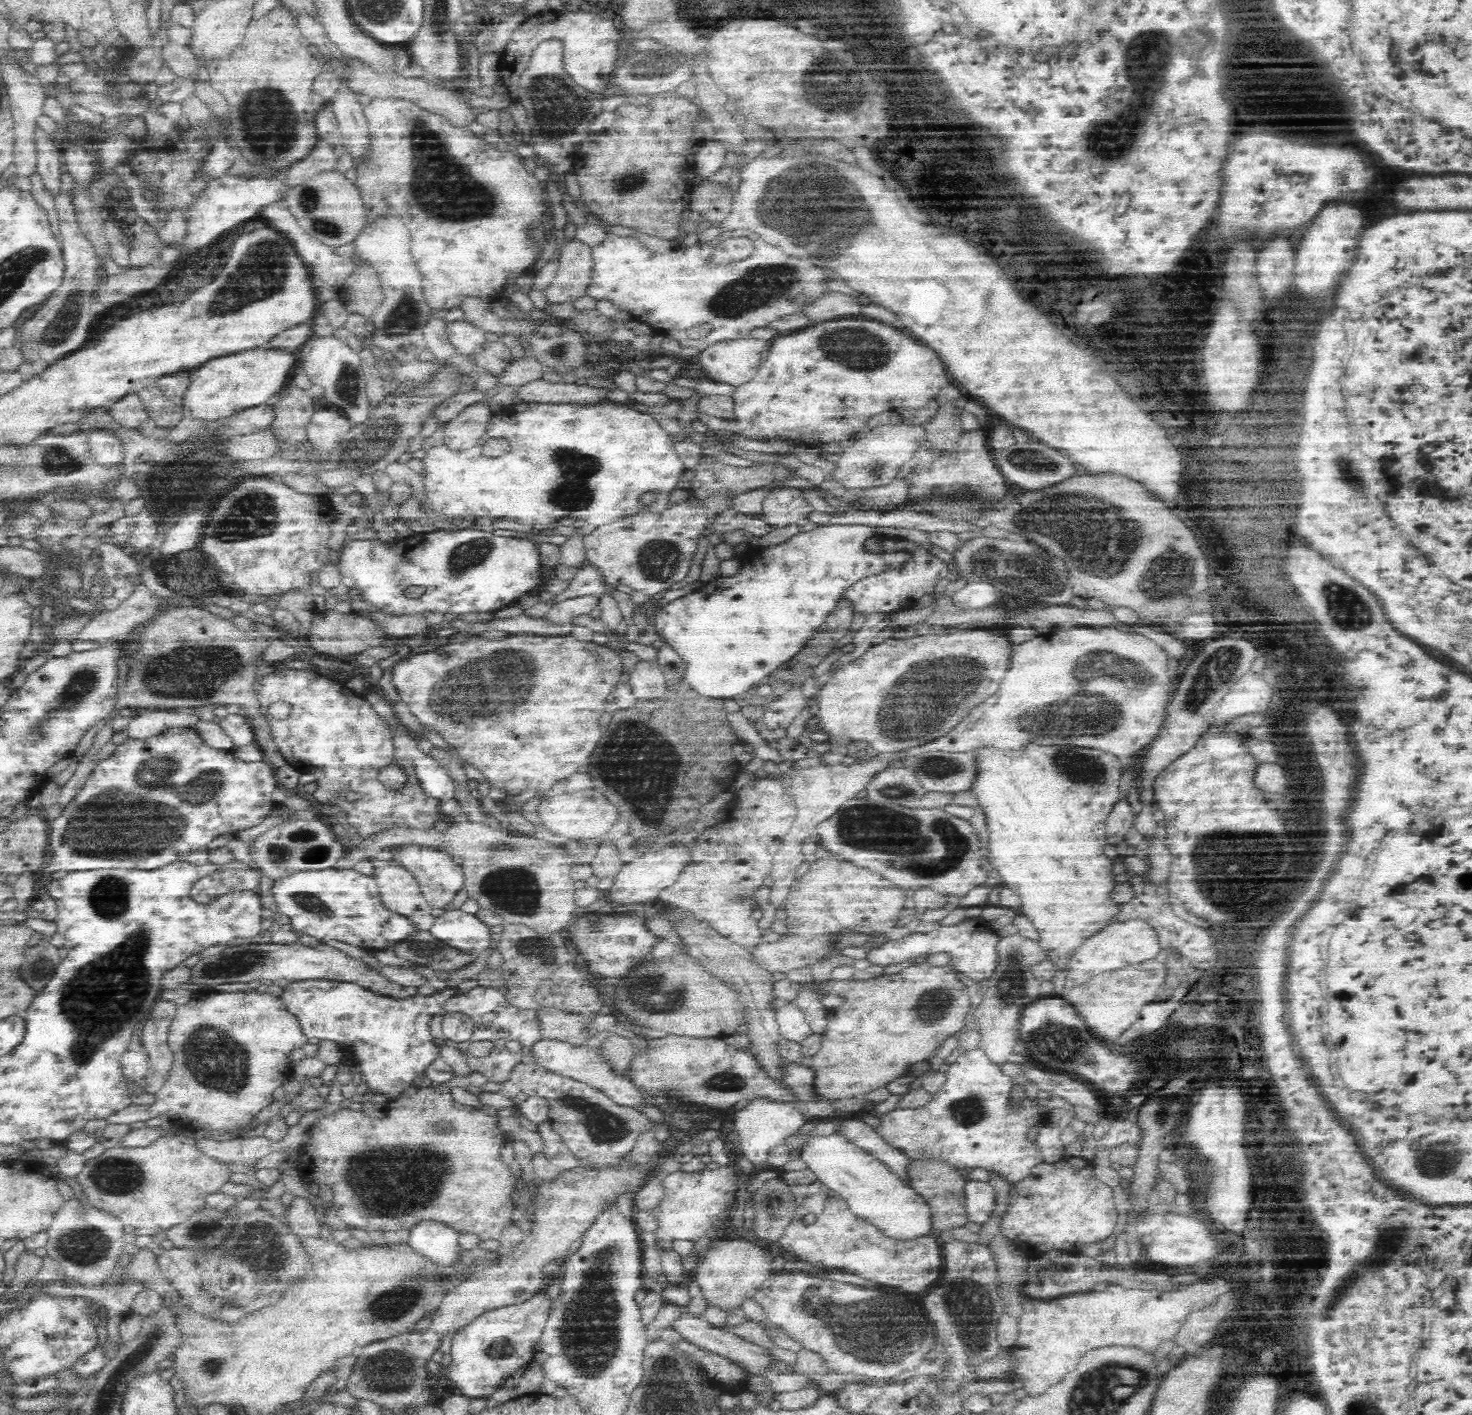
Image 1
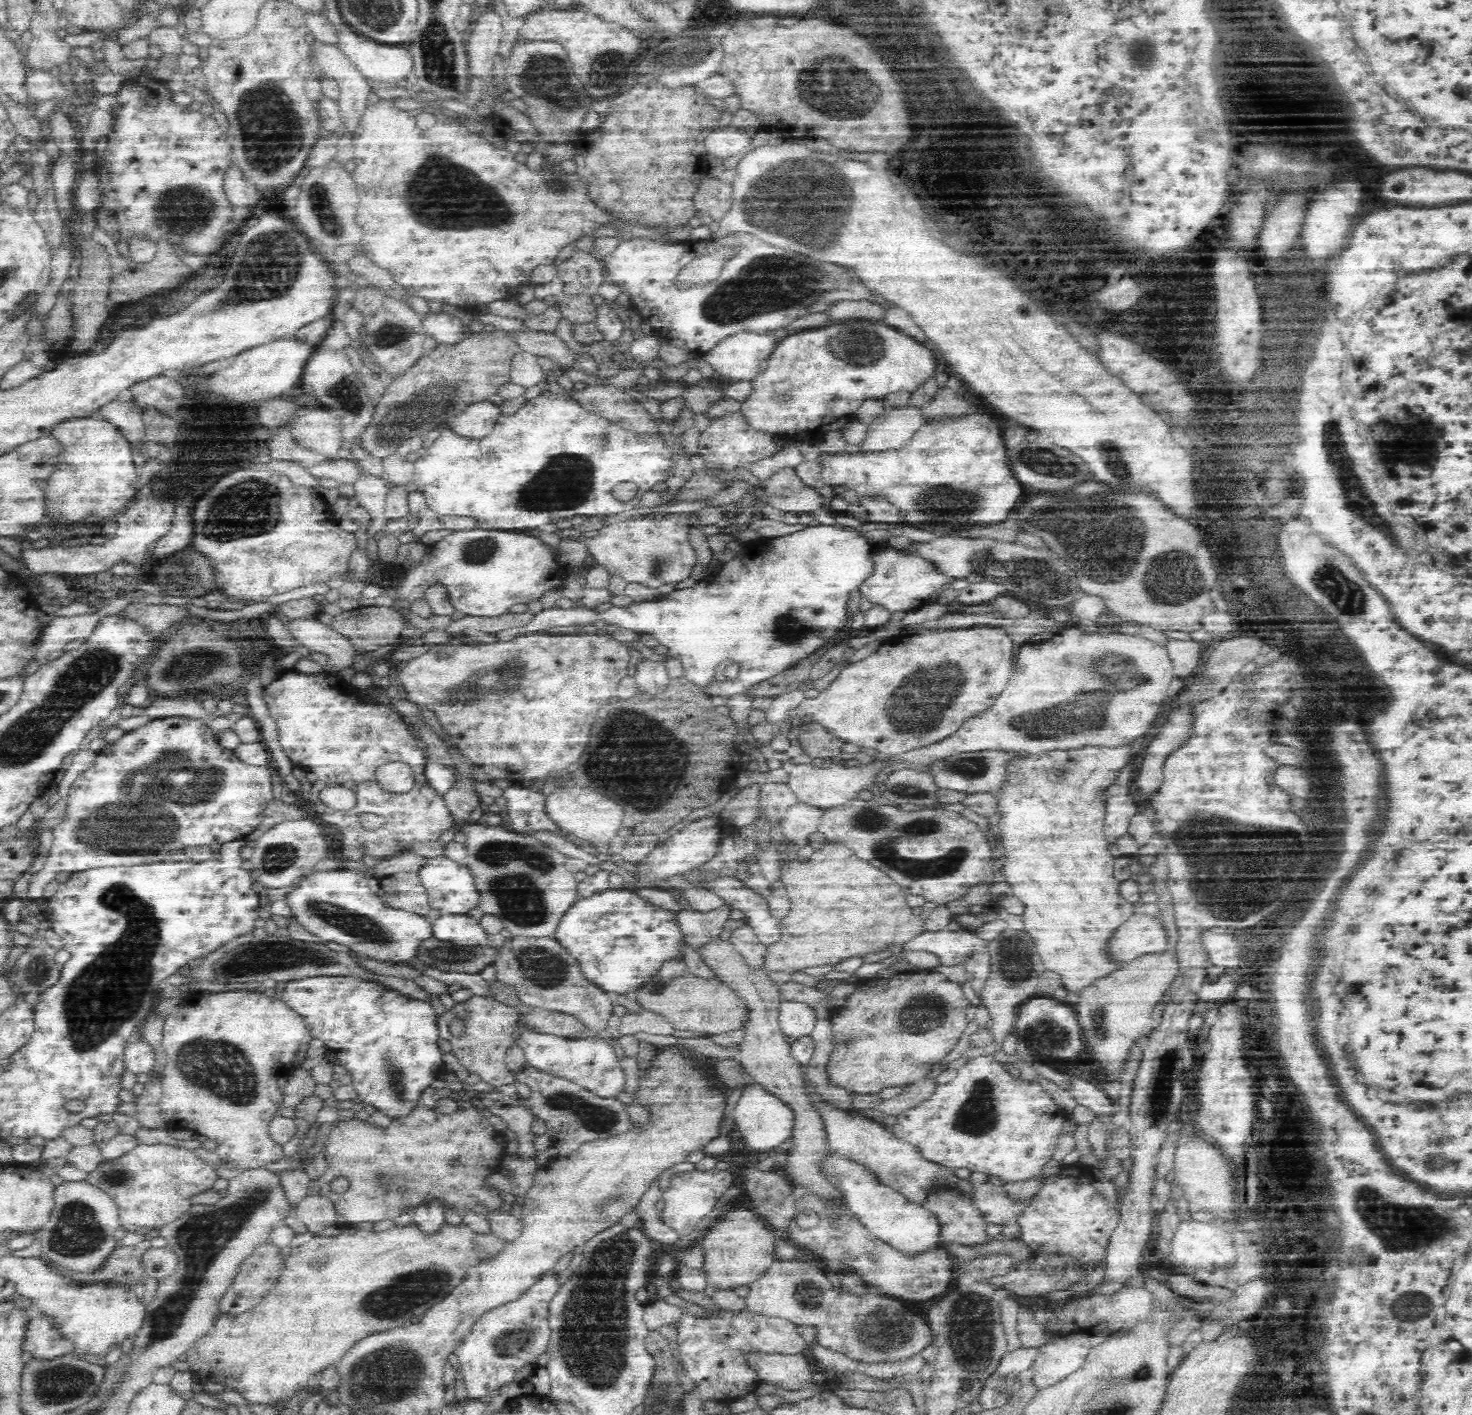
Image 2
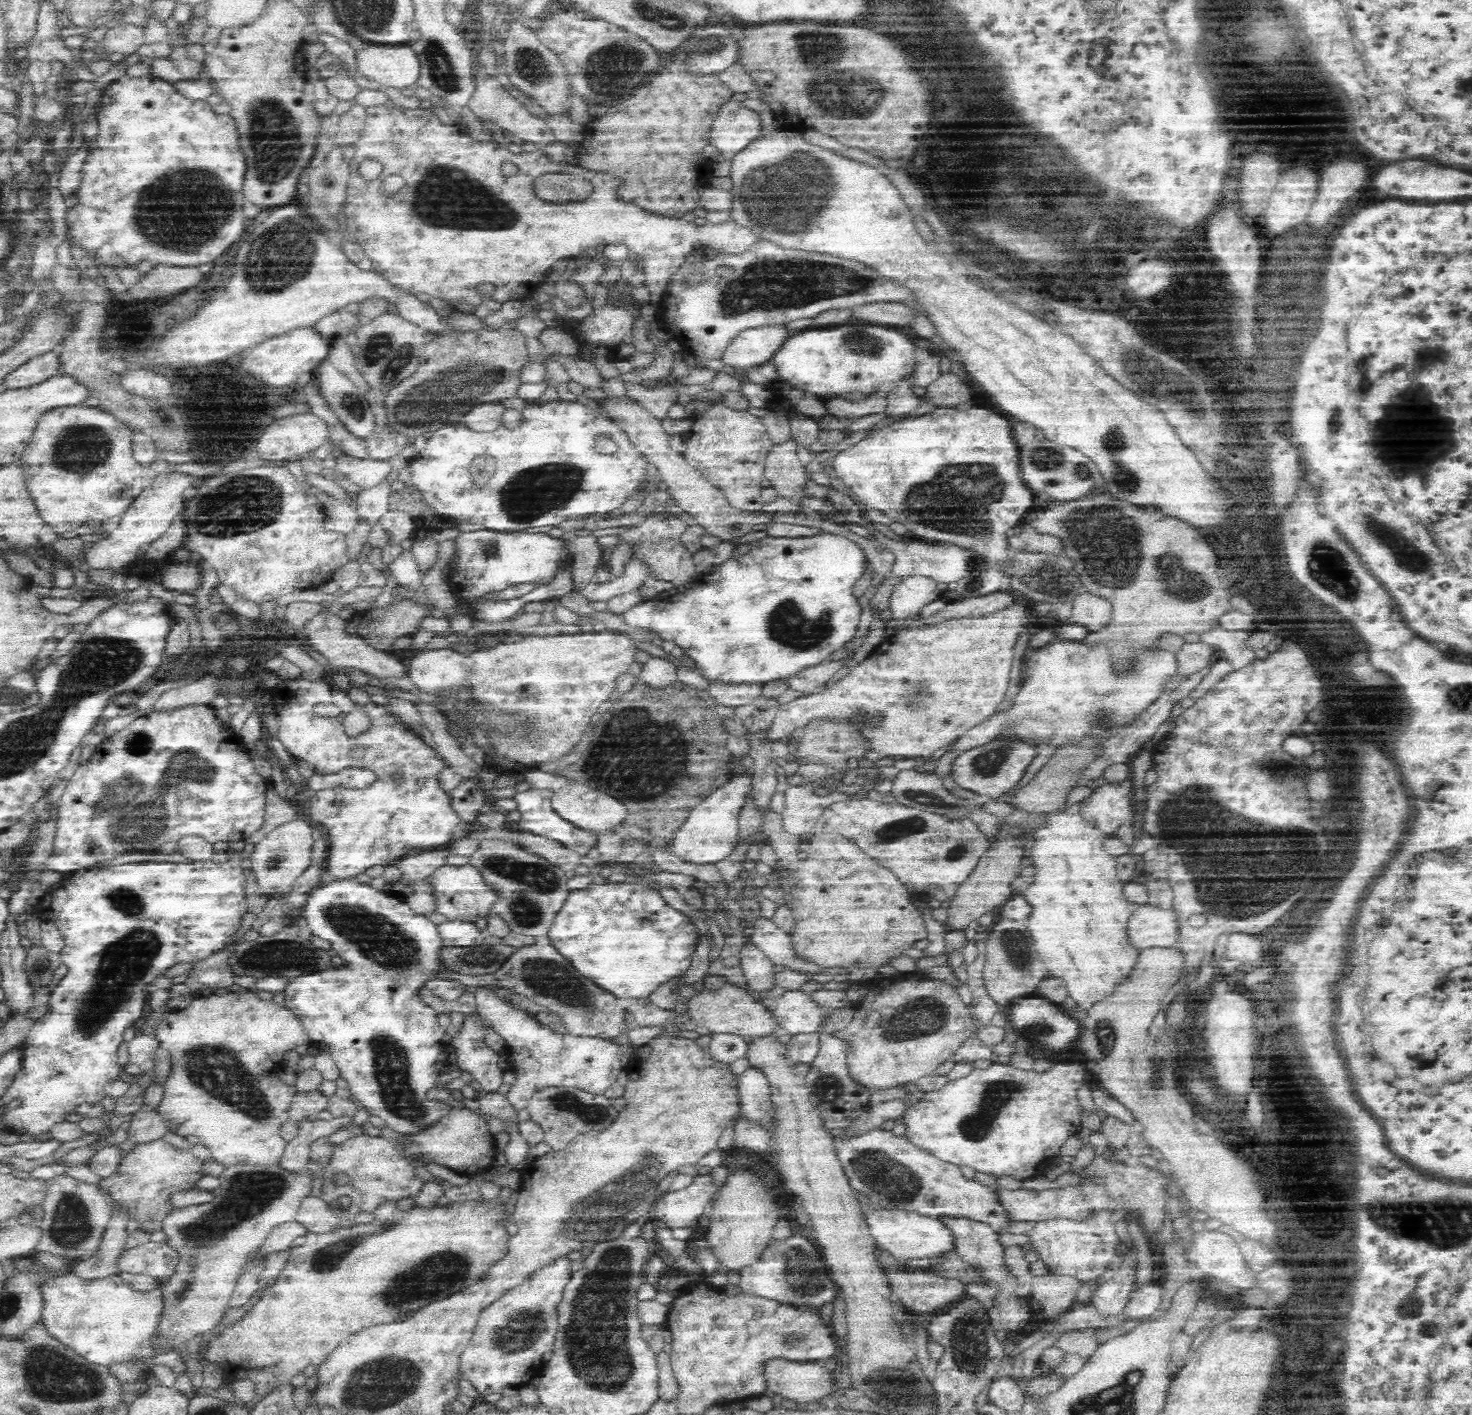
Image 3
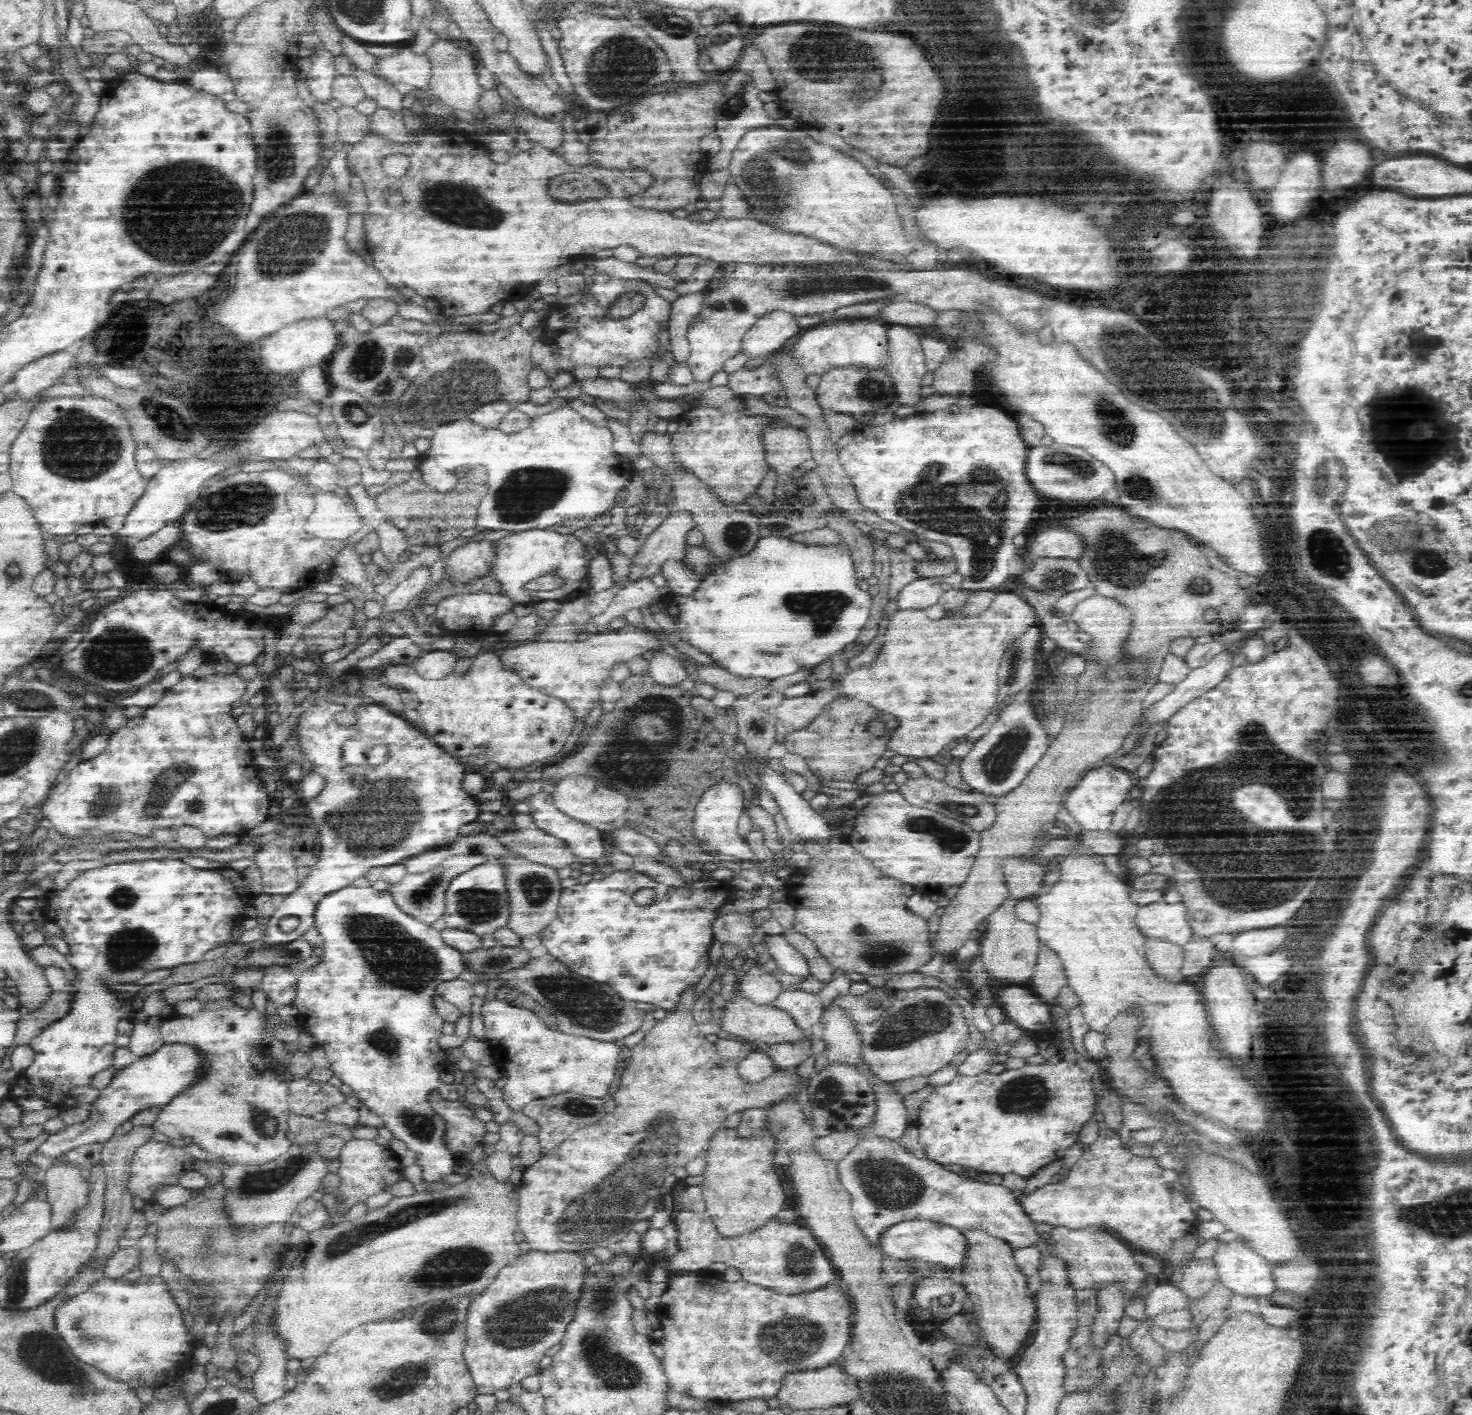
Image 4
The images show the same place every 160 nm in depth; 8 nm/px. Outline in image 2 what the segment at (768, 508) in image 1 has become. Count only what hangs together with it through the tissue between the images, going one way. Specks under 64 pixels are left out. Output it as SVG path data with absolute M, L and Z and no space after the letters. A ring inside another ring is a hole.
M790 466L780 468L765 480L763 487L766 494L765 504L785 514L811 514L826 504L821 494L804 484Z

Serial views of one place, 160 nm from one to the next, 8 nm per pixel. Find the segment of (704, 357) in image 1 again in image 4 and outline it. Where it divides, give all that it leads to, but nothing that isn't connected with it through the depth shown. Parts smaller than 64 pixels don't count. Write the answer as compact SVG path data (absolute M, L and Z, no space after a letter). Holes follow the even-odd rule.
M782 311L764 316L744 335L740 353L748 359L776 353L794 340L800 328L797 319Z

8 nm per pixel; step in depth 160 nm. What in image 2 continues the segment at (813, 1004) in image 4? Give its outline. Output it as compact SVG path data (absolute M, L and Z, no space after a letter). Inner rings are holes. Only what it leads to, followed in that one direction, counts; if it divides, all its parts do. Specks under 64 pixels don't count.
M781 1001L779 1021L784 1036L800 1038L808 1036L815 1028L816 1012L803 1002Z

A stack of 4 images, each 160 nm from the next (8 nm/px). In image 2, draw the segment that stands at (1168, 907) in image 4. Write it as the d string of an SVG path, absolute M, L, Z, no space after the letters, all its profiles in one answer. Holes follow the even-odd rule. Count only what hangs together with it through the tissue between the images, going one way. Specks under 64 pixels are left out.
M1134 914L1106 942L1106 954L1112 964L1126 964L1144 954L1158 954L1169 949L1168 934L1161 920Z

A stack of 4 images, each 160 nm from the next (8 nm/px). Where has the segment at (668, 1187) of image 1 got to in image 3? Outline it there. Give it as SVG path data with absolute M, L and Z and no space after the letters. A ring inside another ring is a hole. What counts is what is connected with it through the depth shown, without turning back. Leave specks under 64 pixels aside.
M696 1175L688 1187L660 1194L652 1206L651 1218L664 1221L670 1230L694 1227L717 1188L710 1176Z

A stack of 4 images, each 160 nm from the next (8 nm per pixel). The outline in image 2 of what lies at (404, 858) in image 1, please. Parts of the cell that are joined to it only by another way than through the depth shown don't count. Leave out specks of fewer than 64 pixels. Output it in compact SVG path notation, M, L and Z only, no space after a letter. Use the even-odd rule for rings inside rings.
M446 855L438 858L426 858L418 872L422 887L426 890L429 906L434 910L440 910L444 914L456 914L470 912L480 904L480 895L474 887L472 874L464 862L453 862Z

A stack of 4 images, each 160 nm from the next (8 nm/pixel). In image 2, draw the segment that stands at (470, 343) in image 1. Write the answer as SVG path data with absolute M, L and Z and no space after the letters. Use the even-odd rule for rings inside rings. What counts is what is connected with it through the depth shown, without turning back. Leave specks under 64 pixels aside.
M443 311L426 316L422 324L427 336L434 338L437 344L458 344L470 335L466 324Z

